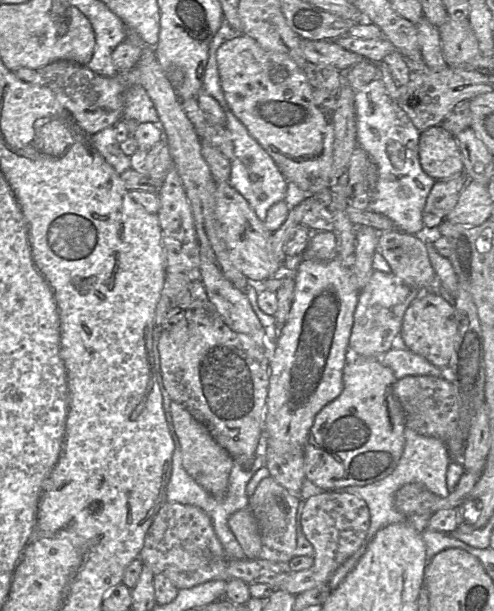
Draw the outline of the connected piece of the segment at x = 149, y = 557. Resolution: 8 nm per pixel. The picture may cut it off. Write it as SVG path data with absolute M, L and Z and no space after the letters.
M166 502L145 536L139 559L153 574L162 573L177 589L187 589L211 580L240 579L247 584L264 583L280 589L291 575L289 562L264 559L230 559L218 540L210 517L199 507Z

